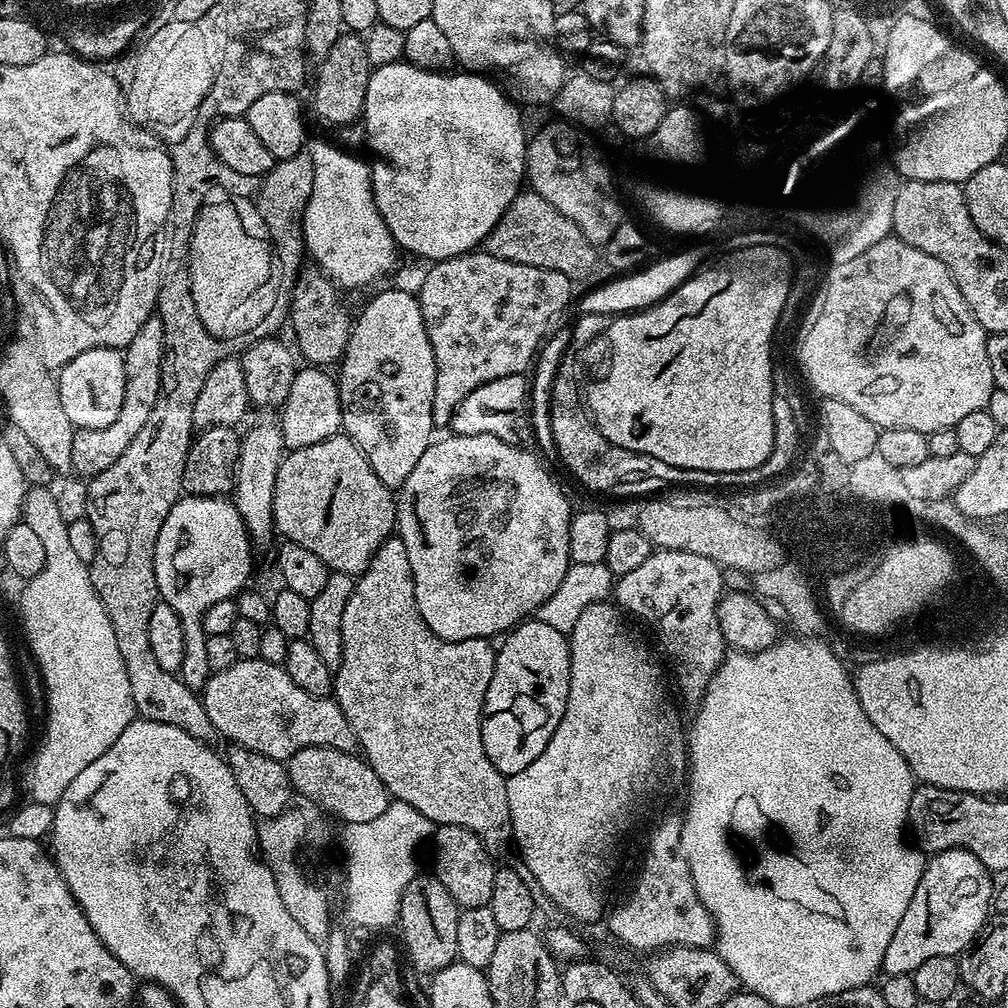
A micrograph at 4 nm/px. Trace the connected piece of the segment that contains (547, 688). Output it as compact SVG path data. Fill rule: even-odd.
M529 618L517 624L511 632L503 637L503 640L504 645L499 645L496 653L494 678L490 678L490 690L486 690L486 698L484 699L482 746L486 750L486 758L490 758L490 762L494 762L497 770L507 778L518 774L522 770L526 770L526 766L530 766L530 762L534 762L534 758L538 758L538 754L542 754L542 750L546 750L546 746L550 742L554 730L558 730L558 722L562 722L562 714L566 710L566 698L570 694L570 650L568 648L569 637L565 633L554 630L554 626L546 626L546 622L542 622L539 618Z

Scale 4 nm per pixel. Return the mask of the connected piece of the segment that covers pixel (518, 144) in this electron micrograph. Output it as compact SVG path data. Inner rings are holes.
M407 62L381 64L373 67L364 99L362 124L364 122L364 136L368 139L369 150L372 151L370 171L376 209L378 214L382 214L382 222L390 230L397 249L404 251L405 248L406 251L428 260L427 262L445 260L477 251L490 234L490 230L494 230L494 226L498 224L502 214L506 214L510 202L514 202L514 198L522 191L522 185L526 180L526 135L524 136L524 120L520 117L519 112L521 109L513 103L503 87L499 83L493 82L487 75L473 74L468 70L455 71L431 72L425 68L419 68L417 64Z

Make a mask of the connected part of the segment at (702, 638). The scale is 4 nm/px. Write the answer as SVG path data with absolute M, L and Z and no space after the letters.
M653 550L646 562L615 581L615 603L628 616L637 616L652 627L657 642L676 667L676 680L685 698L693 702L704 699L708 683L726 655L724 635L719 626L720 600L726 591L723 575L720 565L710 562L710 558L702 558L702 554Z

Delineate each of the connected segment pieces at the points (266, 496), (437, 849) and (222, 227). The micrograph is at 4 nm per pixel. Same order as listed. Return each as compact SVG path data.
M264 420L256 424L240 441L240 457L236 463L236 483L234 485L234 503L242 522L246 526L253 545L260 546L274 536L274 482L278 474L280 461L284 459L286 449L280 433L279 423Z
M439 825L431 837L432 868L431 871L446 886L450 898L459 908L489 907L494 894L494 878L496 877L497 861L492 861L485 841L478 834L466 830L462 826Z
M222 202L204 209L201 216L201 222L192 239L192 260L188 266L192 272L192 289L204 324L212 332L224 334L231 323L228 312L266 278L268 260L262 244L250 238L240 238L240 224L234 212L230 208L224 208Z

